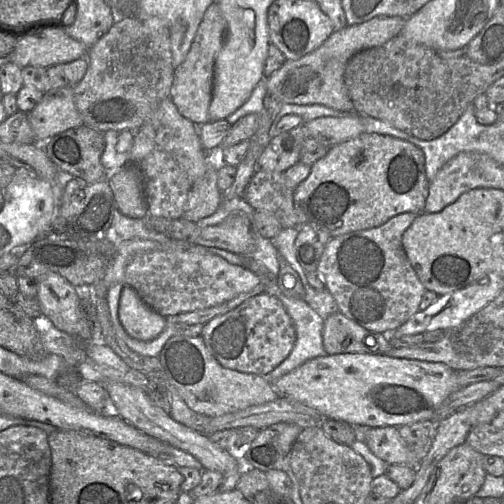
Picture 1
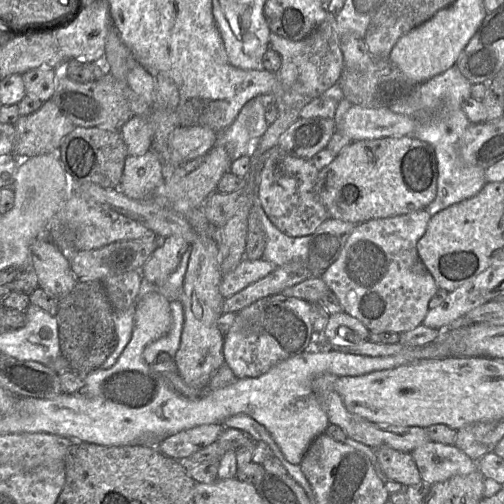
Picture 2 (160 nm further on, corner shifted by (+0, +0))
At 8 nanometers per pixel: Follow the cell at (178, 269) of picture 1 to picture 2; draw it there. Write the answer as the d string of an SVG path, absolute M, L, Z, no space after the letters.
M244 258L232 271L222 275L219 291L226 299L264 278L274 271L276 267L272 262L264 258L259 260Z

